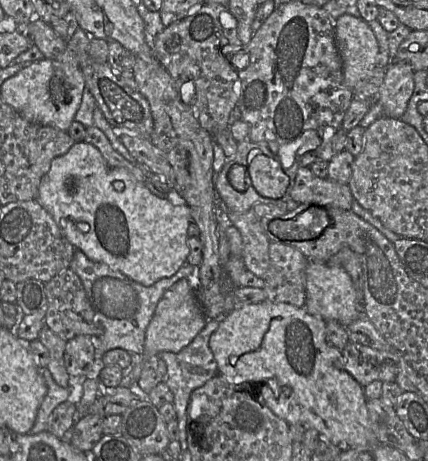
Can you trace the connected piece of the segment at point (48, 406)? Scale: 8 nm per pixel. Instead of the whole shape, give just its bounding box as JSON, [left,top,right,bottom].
[30,367,69,435]

